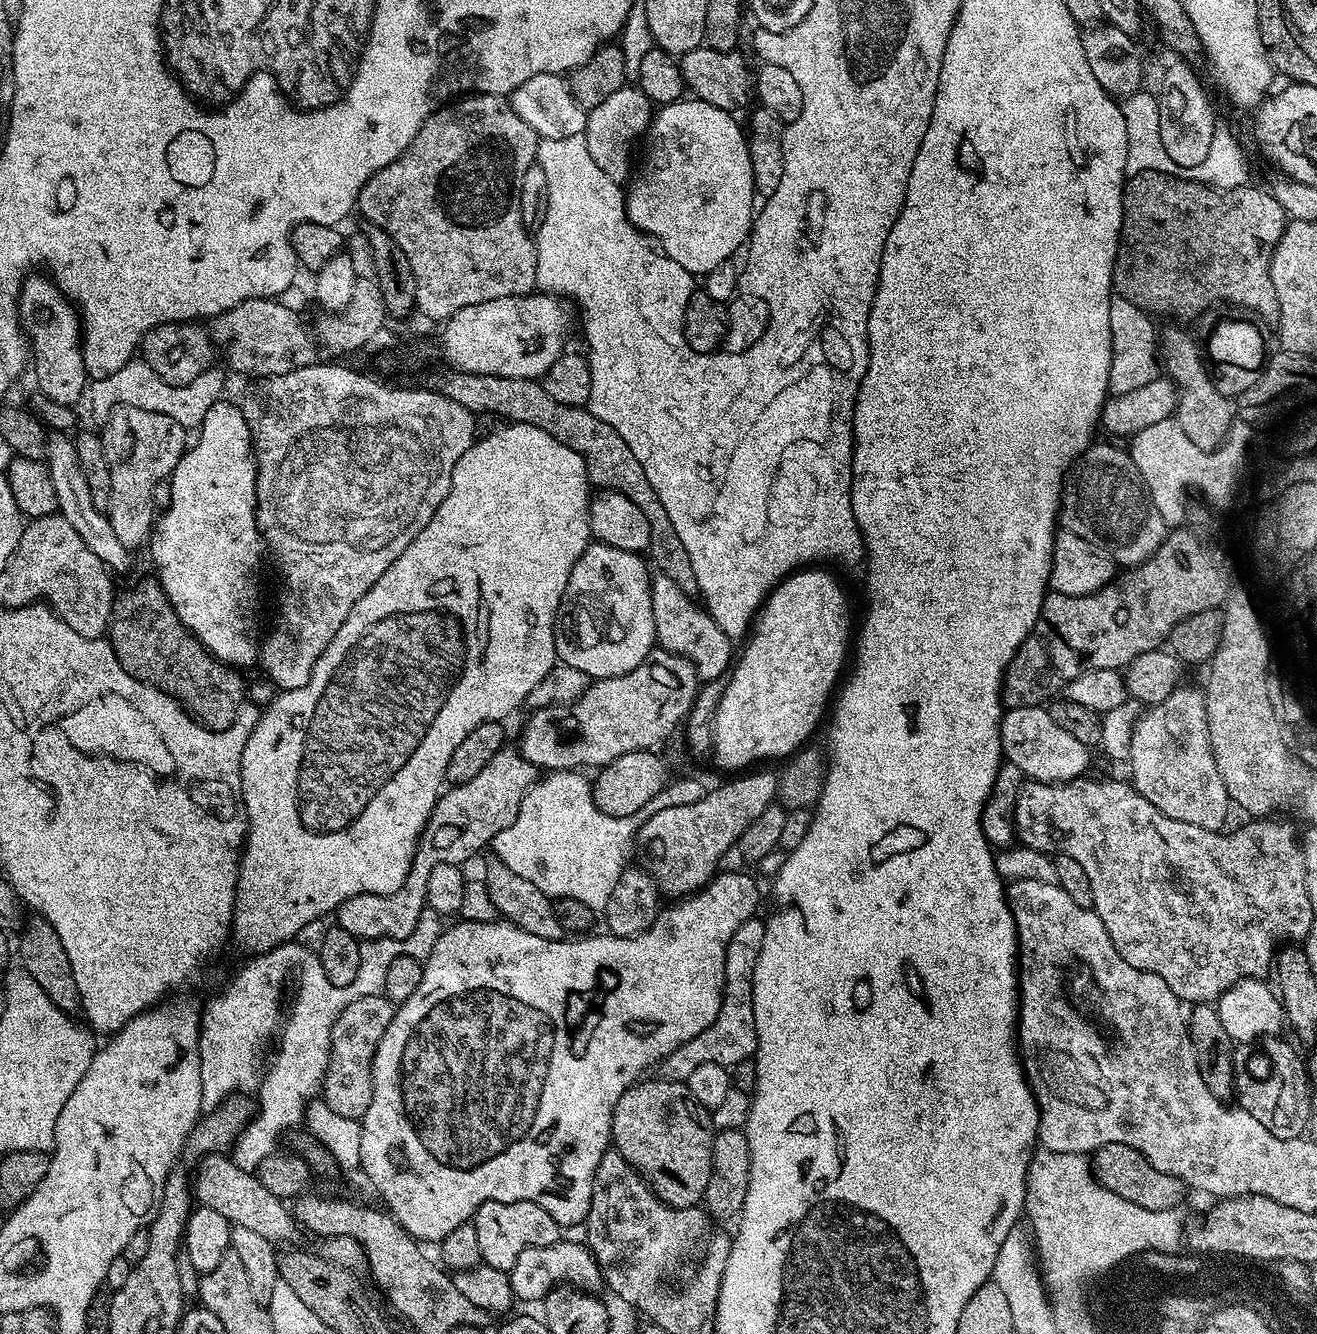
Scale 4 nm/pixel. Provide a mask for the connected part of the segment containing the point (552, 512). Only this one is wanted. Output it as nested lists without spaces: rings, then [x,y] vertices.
[[[508,422],[500,427],[504,428],[490,433],[489,436],[481,435],[472,443],[470,450],[466,450],[466,454],[462,454],[462,458],[458,458],[458,462],[454,466],[450,490],[446,494],[446,498],[442,498],[442,506],[438,506],[438,510],[434,510],[434,518],[430,518],[430,522],[426,522],[426,526],[420,531],[418,538],[414,538],[414,542],[410,542],[410,546],[406,546],[406,550],[402,550],[402,554],[398,554],[398,558],[394,558],[394,562],[390,562],[390,570],[386,570],[386,574],[382,574],[382,578],[378,578],[378,582],[374,582],[374,586],[370,586],[370,590],[366,594],[362,594],[362,598],[358,598],[354,610],[350,610],[350,614],[346,614],[346,622],[342,622],[342,630],[338,630],[338,634],[334,634],[334,642],[330,642],[330,646],[326,646],[326,650],[322,650],[322,654],[310,674],[310,682],[306,682],[306,686],[302,686],[298,690],[281,691],[280,697],[268,709],[265,707],[261,711],[260,720],[254,726],[254,730],[242,750],[242,762],[240,763],[242,786],[240,789],[244,799],[244,809],[248,815],[248,835],[236,873],[236,901],[232,911],[230,936],[233,941],[236,939],[248,951],[248,954],[263,954],[272,948],[277,948],[279,944],[295,941],[299,937],[296,935],[307,924],[314,923],[319,916],[324,916],[327,912],[328,915],[335,913],[340,904],[350,898],[362,894],[389,896],[402,888],[406,882],[406,874],[412,865],[416,848],[420,845],[420,835],[424,832],[424,827],[428,825],[430,814],[445,787],[444,775],[446,774],[446,766],[450,766],[450,754],[454,754],[454,750],[458,750],[462,738],[466,738],[466,734],[470,734],[470,730],[474,730],[474,726],[482,726],[487,720],[503,721],[505,719],[503,716],[510,715],[519,704],[523,705],[527,701],[530,690],[534,690],[534,686],[538,686],[538,682],[542,682],[542,678],[546,678],[546,674],[550,674],[552,667],[558,663],[556,639],[554,638],[556,611],[560,605],[562,594],[566,590],[570,570],[574,570],[574,562],[578,562],[578,558],[588,549],[590,543],[588,530],[590,481],[588,471],[579,454],[570,450],[570,446],[562,446],[562,442],[558,442],[558,438],[550,438],[550,434],[546,434],[546,430],[538,430],[538,426]]]

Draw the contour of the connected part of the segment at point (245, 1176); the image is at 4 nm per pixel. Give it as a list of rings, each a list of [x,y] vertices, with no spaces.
[[[224,1154],[203,1157],[197,1164],[200,1165],[196,1168],[196,1180],[194,1176],[194,1196],[201,1205],[222,1214],[232,1226],[256,1231],[261,1238],[273,1242],[295,1238],[298,1224],[289,1205],[287,1208],[281,1197],[270,1194],[270,1190],[262,1186],[259,1175],[240,1168],[235,1159]]]

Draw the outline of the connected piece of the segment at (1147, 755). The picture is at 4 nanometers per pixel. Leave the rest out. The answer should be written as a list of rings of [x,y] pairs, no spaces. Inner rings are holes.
[[[1176,687],[1162,703],[1151,705],[1137,719],[1136,728],[1132,731],[1127,763],[1132,764],[1132,787],[1142,794],[1142,798],[1158,806],[1162,814],[1202,828],[1220,830],[1225,827],[1223,824],[1228,816],[1230,801],[1226,786],[1222,782],[1222,774],[1218,774],[1218,766],[1214,762],[1204,709],[1204,694],[1199,687]]]

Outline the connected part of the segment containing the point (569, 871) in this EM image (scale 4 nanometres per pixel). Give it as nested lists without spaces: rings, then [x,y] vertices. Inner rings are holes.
[[[552,770],[545,778],[537,779],[532,788],[522,798],[522,806],[518,810],[518,818],[502,834],[498,834],[491,842],[491,851],[495,859],[501,860],[514,874],[526,878],[526,882],[534,882],[542,894],[549,898],[578,898],[578,902],[586,902],[594,914],[603,913],[606,902],[610,898],[610,890],[618,883],[618,878],[629,863],[628,851],[633,851],[634,841],[638,836],[638,824],[631,816],[611,816],[598,806],[592,797],[592,784],[576,770]]]

